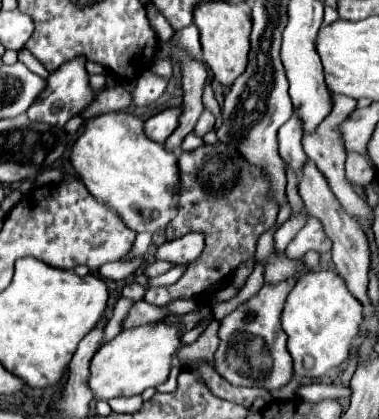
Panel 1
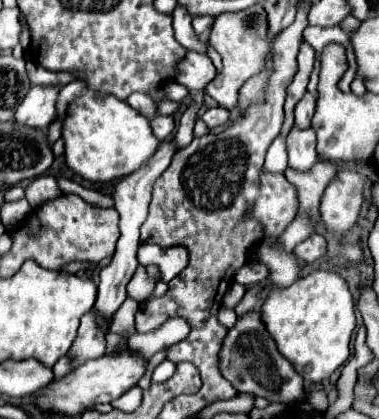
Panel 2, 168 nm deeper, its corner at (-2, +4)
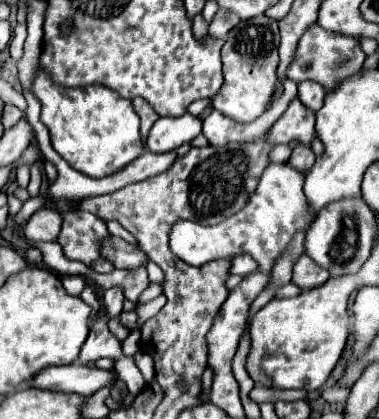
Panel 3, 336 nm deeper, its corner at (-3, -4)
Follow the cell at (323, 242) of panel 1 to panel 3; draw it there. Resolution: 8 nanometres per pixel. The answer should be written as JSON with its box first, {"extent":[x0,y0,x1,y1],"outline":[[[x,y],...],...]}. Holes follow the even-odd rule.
{"extent":[292,254,330,290],"outline":[[[308,254],[300,256],[298,262],[294,264],[292,282],[298,284],[302,290],[324,284],[328,278],[330,278],[330,272],[326,268],[320,268]]]}

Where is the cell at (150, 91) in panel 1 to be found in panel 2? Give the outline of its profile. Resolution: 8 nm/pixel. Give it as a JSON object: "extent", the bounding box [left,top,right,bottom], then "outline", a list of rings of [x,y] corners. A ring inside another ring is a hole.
{"extent":[127,92,157,118],"outline":[[[137,92],[137,94],[131,94],[129,98],[127,98],[127,102],[139,112],[139,114],[143,114],[145,118],[153,118],[153,116],[157,116],[157,104],[151,100],[151,96],[147,96],[147,94],[141,94],[141,92]]]}

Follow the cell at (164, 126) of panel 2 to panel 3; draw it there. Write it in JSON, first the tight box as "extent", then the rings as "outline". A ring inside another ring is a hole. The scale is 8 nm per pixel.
{"extent":[148,114,202,152],"outline":[[[190,114],[180,118],[158,118],[148,134],[148,150],[170,152],[180,144],[194,140],[202,132],[202,120]]]}

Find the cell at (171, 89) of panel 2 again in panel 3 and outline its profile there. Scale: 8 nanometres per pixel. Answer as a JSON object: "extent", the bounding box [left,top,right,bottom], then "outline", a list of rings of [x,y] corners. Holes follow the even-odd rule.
{"extent":[210,16,278,122],"outline":[[[256,16],[252,20],[240,20],[228,34],[222,46],[224,64],[224,84],[216,96],[212,96],[210,106],[232,120],[252,122],[268,106],[268,100],[276,86],[276,66],[278,66],[278,22],[270,16]]]}

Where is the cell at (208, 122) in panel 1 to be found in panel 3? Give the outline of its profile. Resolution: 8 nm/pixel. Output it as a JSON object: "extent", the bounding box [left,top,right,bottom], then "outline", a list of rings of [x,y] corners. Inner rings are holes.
{"extent":[204,80,296,144],"outline":[[[288,80],[284,84],[284,94],[274,102],[274,106],[264,112],[260,118],[256,118],[254,122],[248,124],[240,124],[224,114],[220,114],[218,110],[212,110],[206,118],[204,118],[204,136],[208,138],[210,144],[228,144],[228,142],[252,142],[256,138],[260,138],[264,132],[268,132],[268,126],[272,126],[282,112],[288,108],[290,100],[296,96],[296,82]]]}

